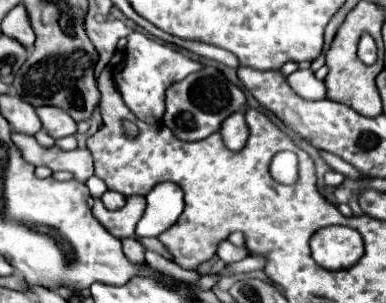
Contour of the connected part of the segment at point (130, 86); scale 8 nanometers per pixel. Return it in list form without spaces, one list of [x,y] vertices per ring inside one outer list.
[[[132,32],[128,36],[128,46],[124,52],[124,60],[114,68],[114,82],[126,102],[126,106],[140,116],[140,120],[148,124],[158,124],[164,116],[164,98],[166,98],[166,88],[172,86],[174,82],[184,80],[188,74],[198,72],[202,68],[200,62],[184,56],[182,52],[160,44],[140,32]]]

